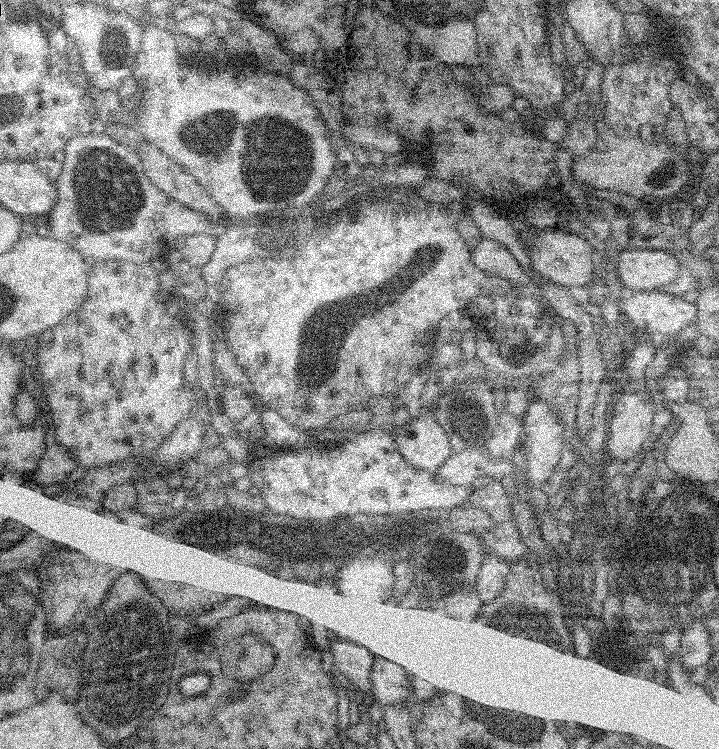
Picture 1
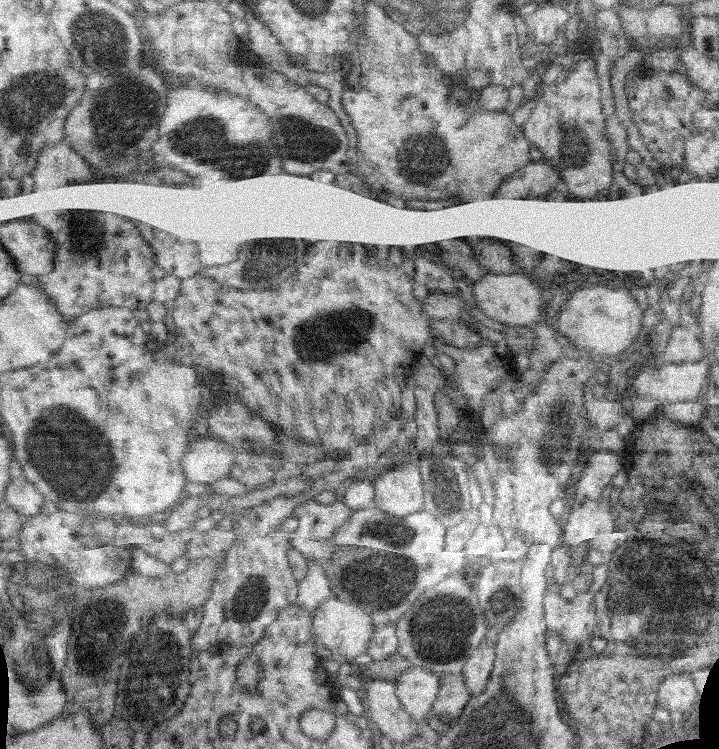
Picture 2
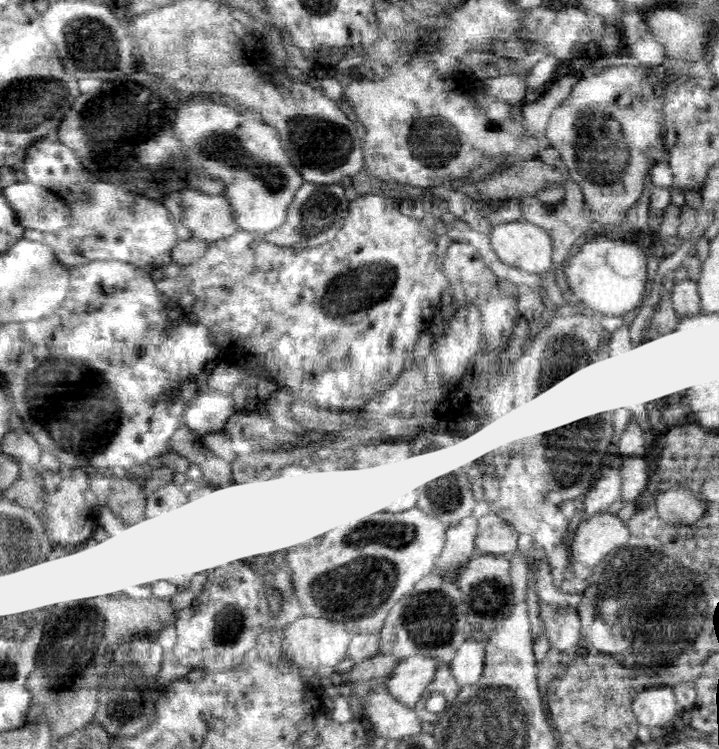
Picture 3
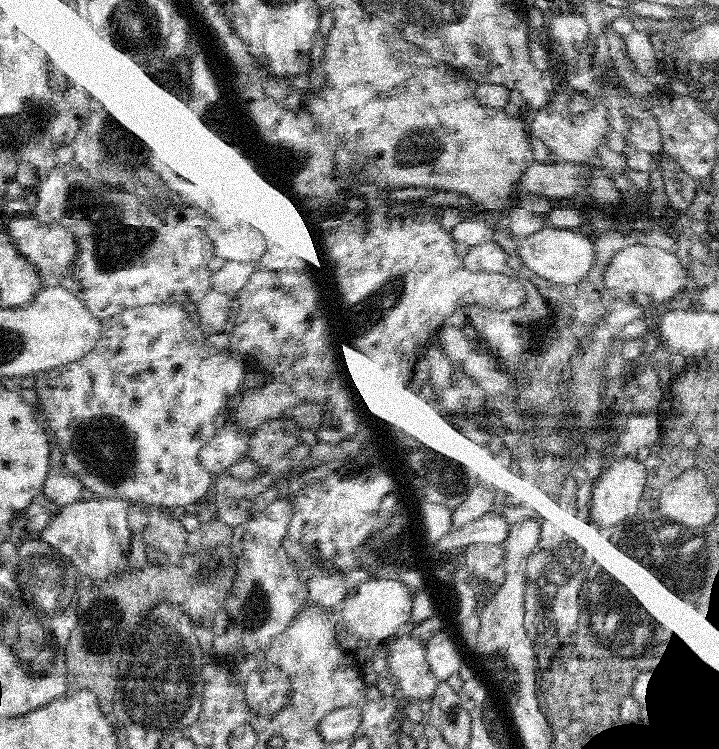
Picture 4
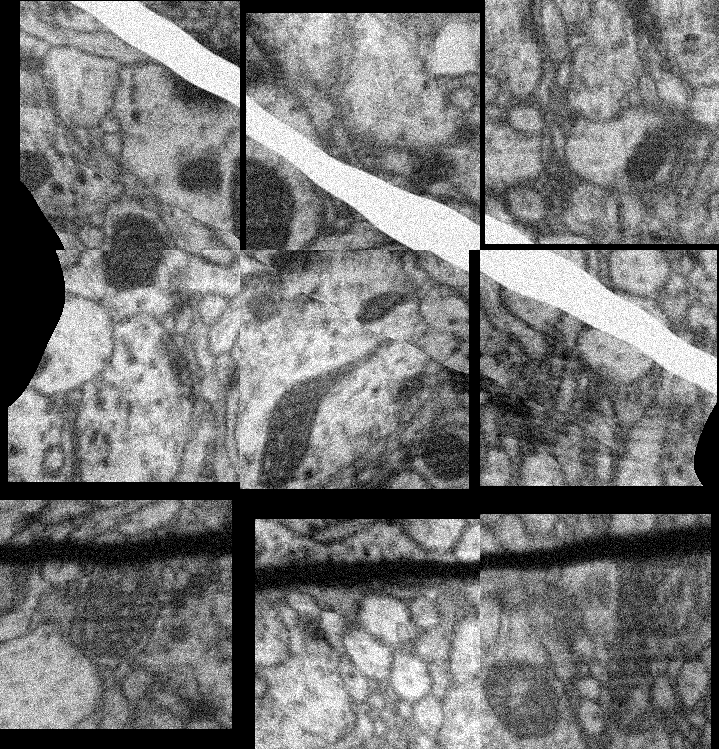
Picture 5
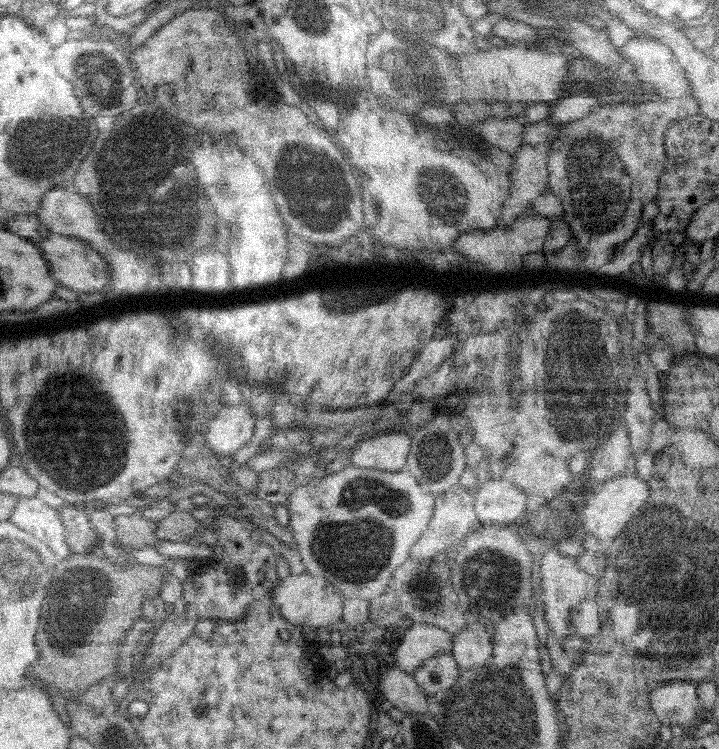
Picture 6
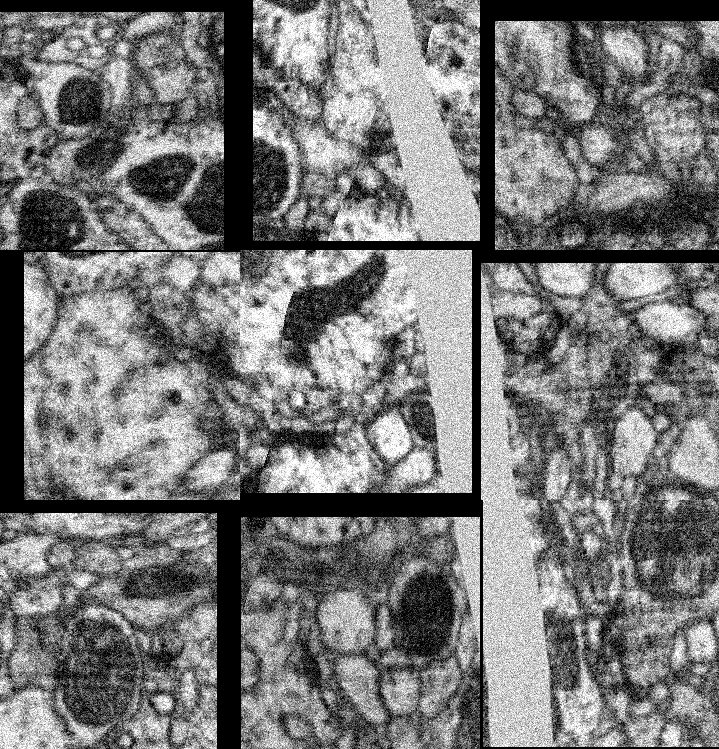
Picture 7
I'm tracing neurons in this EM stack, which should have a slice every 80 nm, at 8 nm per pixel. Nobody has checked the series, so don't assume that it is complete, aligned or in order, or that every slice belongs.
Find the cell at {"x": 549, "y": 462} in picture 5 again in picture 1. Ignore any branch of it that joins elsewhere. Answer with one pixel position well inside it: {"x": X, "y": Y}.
{"x": 545, "y": 441}

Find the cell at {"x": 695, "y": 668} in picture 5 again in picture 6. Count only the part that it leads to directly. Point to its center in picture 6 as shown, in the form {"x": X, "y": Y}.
{"x": 676, "y": 705}

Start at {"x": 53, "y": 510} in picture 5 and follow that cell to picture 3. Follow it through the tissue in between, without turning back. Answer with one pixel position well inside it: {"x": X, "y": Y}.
{"x": 20, "y": 444}

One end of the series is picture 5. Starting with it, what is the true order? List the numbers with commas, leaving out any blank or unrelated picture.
5, 1, 7, 4, 2, 3, 6

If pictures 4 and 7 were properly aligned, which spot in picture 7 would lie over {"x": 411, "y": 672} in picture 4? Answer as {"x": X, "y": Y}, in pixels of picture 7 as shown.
{"x": 370, "y": 703}

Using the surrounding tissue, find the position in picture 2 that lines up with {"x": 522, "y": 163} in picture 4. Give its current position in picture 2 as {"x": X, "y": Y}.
{"x": 515, "y": 166}

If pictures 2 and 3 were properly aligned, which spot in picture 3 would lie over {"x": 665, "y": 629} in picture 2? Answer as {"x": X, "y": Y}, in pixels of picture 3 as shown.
{"x": 648, "y": 638}

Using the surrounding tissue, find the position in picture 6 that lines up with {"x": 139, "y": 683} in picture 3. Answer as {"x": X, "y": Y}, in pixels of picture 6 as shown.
{"x": 149, "y": 636}

